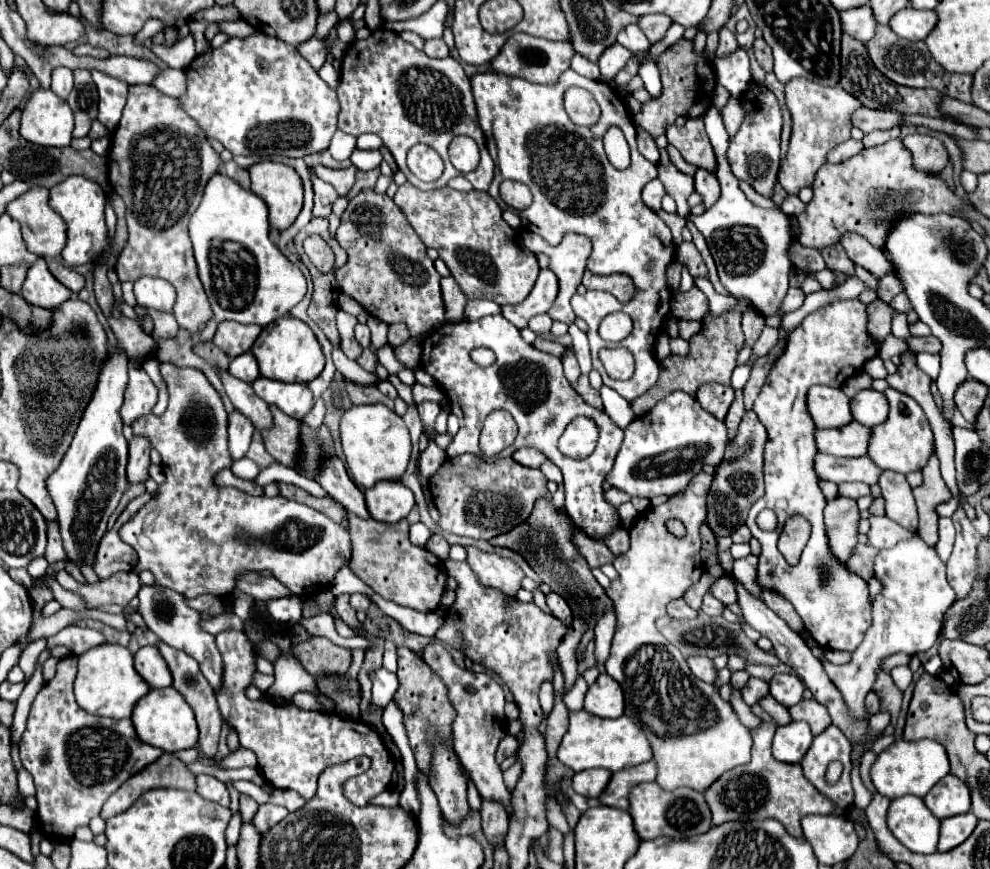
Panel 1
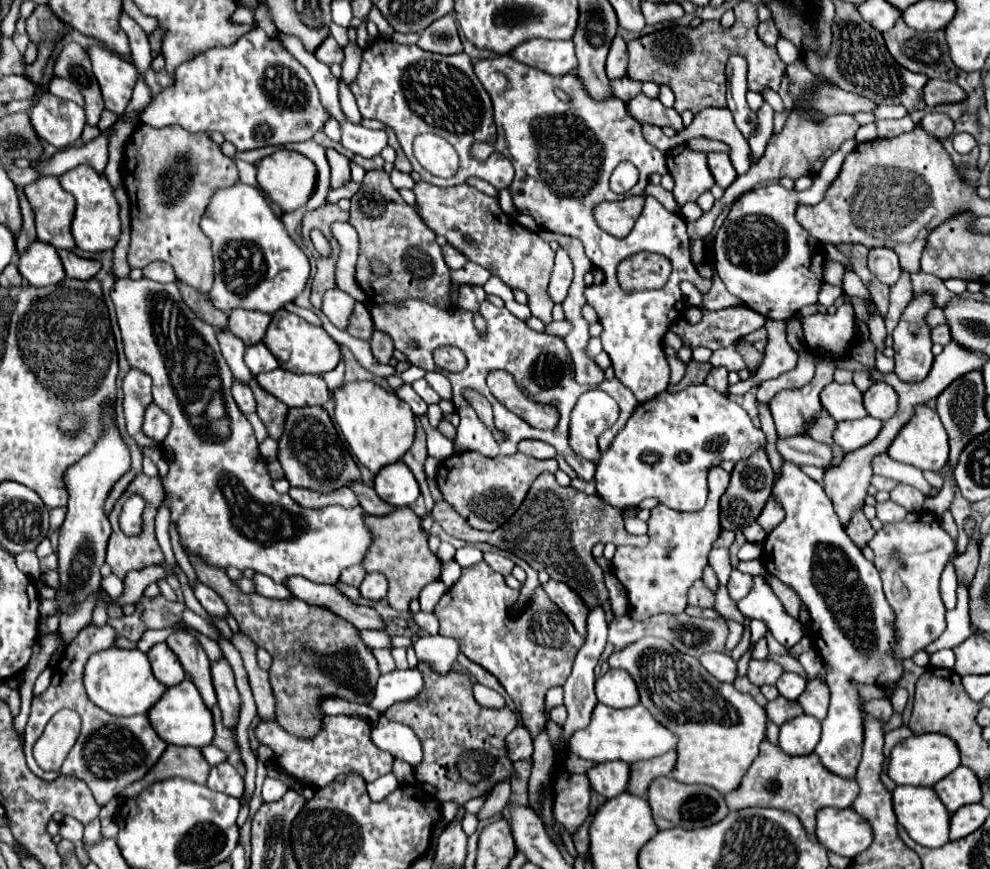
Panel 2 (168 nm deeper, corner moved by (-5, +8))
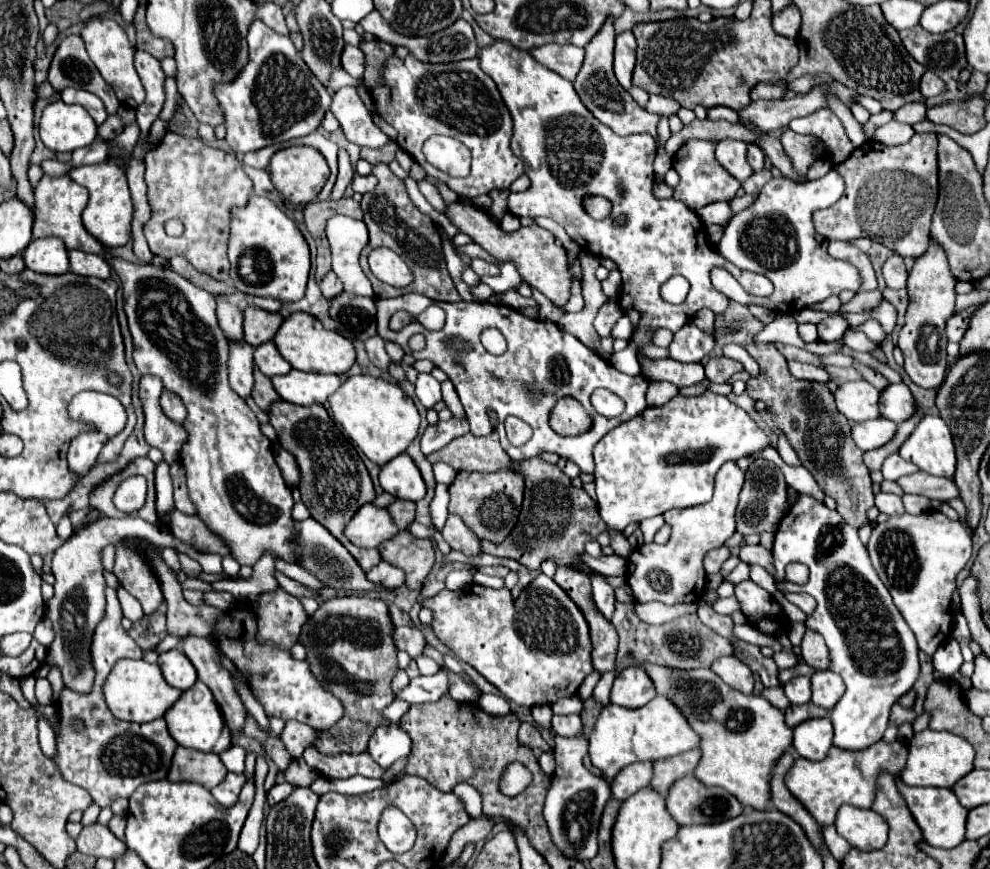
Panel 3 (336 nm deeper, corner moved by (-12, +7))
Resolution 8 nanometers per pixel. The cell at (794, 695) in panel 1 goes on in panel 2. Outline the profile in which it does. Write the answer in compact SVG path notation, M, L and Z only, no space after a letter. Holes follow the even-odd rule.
M783 672L783 676L777 680L777 690L783 698L787 700L797 700L797 696L805 690L805 684L807 680L799 674L793 674L793 672Z

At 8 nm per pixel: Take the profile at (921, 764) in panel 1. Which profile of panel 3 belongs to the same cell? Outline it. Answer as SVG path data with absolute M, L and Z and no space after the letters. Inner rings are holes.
M926 729L922 733L916 733L910 741L910 755L906 761L906 767L902 771L902 781L912 787L952 787L958 779L962 779L966 773L974 769L974 749L968 741L962 737L948 733L948 731L932 731Z

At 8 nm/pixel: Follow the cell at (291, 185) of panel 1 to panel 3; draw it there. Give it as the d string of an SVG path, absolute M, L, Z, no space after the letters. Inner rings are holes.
M288 147L288 149L280 149L272 161L270 161L270 179L276 187L276 191L284 197L284 201L292 203L292 205L306 205L310 201L314 201L320 193L320 189L324 187L330 169L324 161L324 157L314 149L314 147Z

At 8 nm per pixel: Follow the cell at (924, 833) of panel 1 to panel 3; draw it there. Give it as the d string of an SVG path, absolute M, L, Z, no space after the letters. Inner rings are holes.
M898 783L898 791L902 793L912 817L916 819L924 841L930 843L932 847L942 847L942 849L954 849L958 847L966 837L966 815L968 811L958 803L956 795L952 789L934 789L934 787L908 787L904 783Z

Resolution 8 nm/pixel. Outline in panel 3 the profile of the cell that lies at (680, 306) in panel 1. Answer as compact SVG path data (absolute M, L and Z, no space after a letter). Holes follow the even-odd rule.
M746 193L744 197L734 197L734 199L730 201L730 209L732 209L732 213L734 213L734 215L740 213L740 211L746 209L754 199L756 199L756 197L754 197L754 195L748 195L748 193Z

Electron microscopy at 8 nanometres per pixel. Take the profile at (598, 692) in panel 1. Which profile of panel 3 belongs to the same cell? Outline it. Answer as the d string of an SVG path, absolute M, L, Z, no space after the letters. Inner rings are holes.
M626 667L618 673L614 679L612 691L610 691L610 703L616 703L620 707L644 707L648 701L656 697L654 685L650 677L640 667Z

